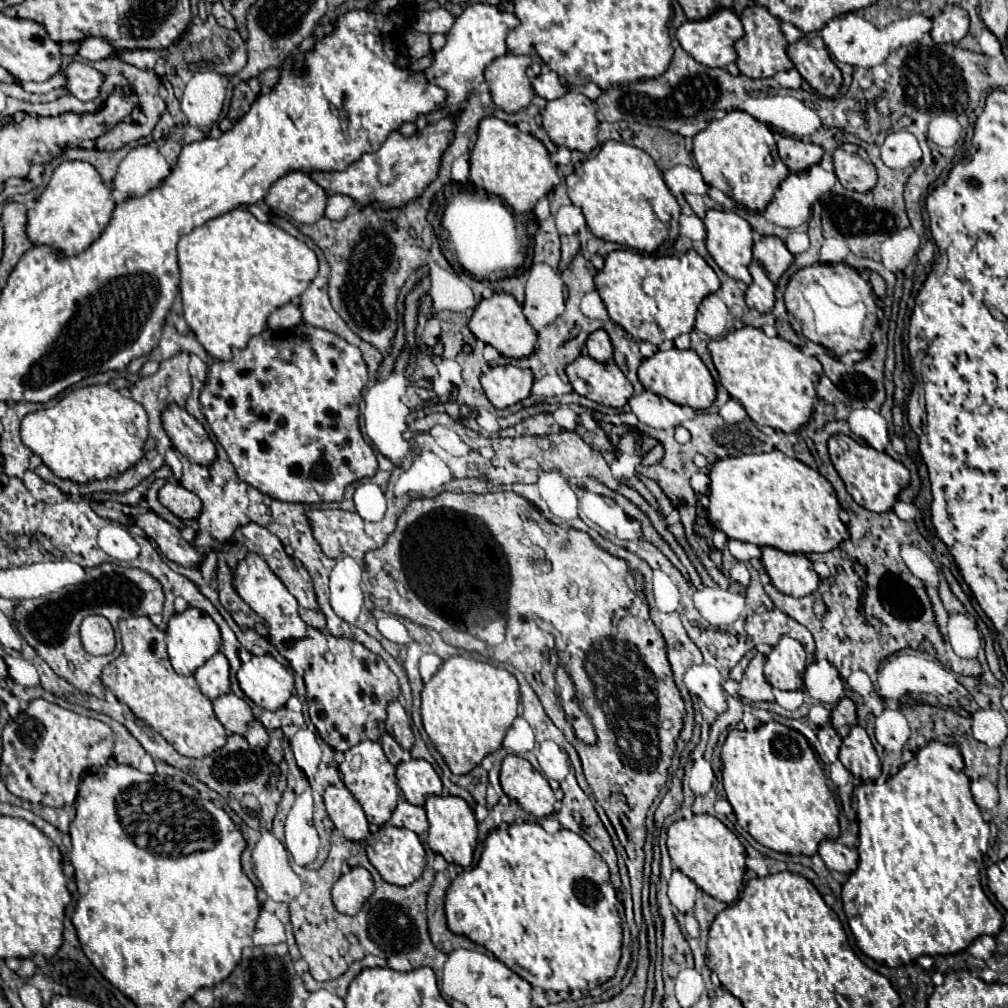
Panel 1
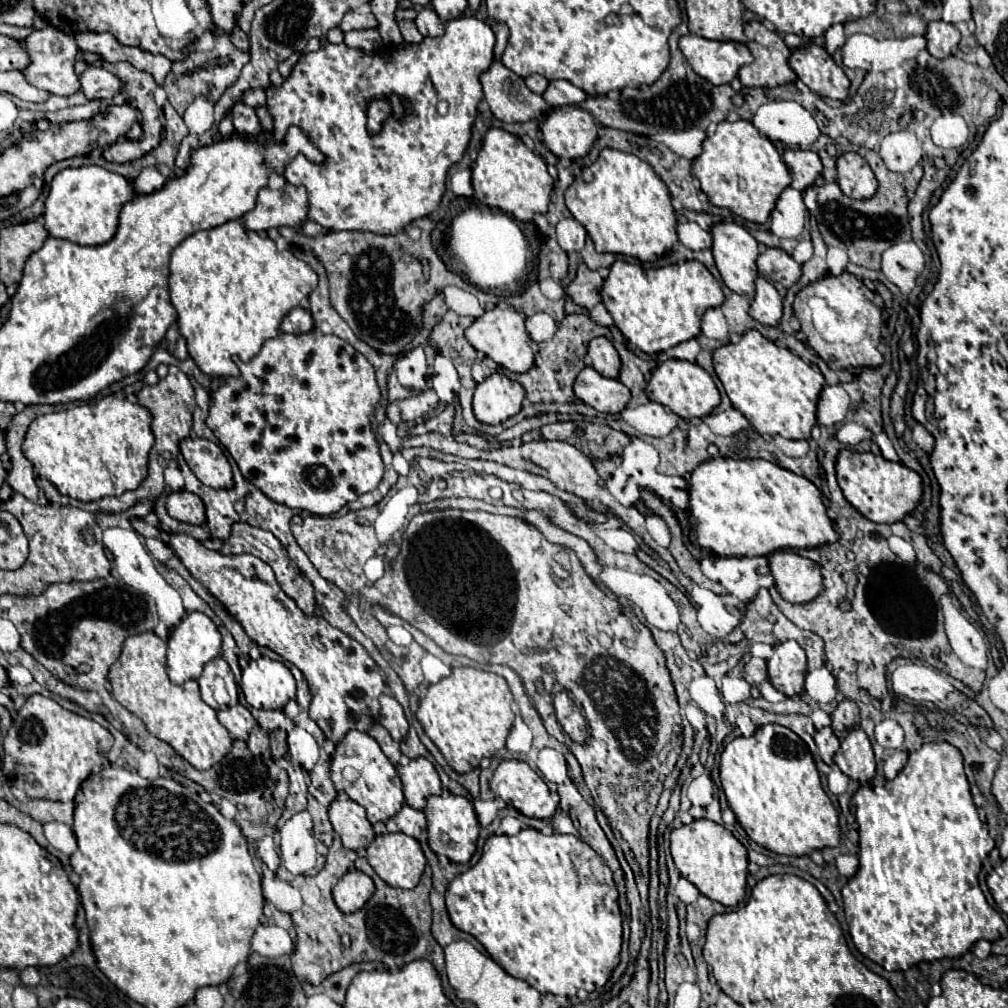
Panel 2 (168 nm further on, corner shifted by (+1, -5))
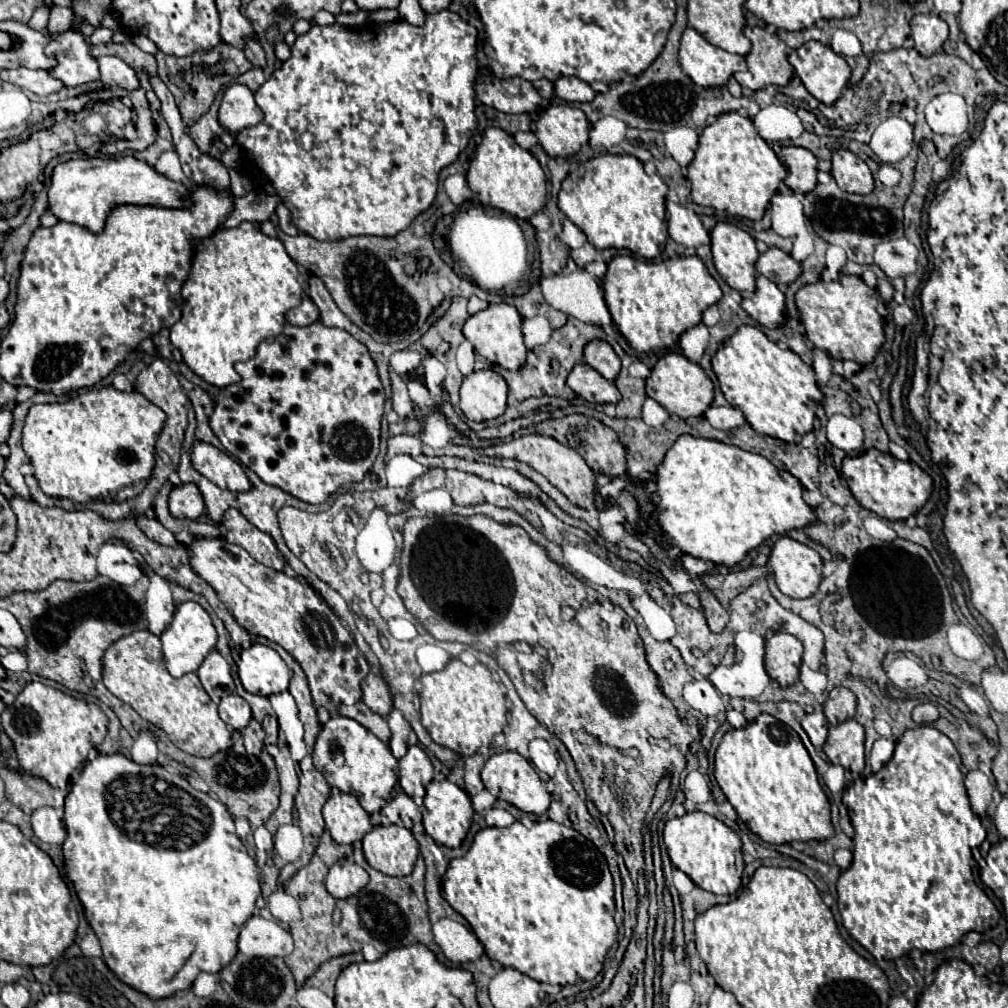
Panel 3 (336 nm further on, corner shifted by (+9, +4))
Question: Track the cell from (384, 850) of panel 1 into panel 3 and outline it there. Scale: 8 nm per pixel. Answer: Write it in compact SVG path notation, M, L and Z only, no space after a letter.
M375 826L363 838L363 852L375 870L403 878L413 872L419 844L403 826Z

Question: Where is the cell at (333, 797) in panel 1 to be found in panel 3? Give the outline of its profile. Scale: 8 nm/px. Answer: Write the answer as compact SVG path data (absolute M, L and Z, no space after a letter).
M333 790L323 806L323 818L337 844L353 844L371 832L369 814L361 808L355 796Z

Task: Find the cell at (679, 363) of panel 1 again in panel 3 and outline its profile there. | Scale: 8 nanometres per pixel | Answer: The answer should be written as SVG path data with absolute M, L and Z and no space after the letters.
M671 352L655 364L651 376L647 378L647 396L657 400L669 414L679 418L699 418L713 402L713 382L699 364L687 360L683 354Z

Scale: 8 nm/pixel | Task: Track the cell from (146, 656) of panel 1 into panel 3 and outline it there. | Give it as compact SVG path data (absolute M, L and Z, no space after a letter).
M147 630L123 636L107 648L103 656L103 682L109 692L127 702L141 718L161 728L187 754L209 758L233 744L227 724L217 714L217 704L203 690L197 674L173 678L163 662L159 636Z

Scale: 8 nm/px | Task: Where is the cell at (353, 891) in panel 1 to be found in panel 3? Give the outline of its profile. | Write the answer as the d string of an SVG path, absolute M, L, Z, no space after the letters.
M343 858L331 866L325 886L333 898L349 898L357 894L367 882L369 882L369 874L355 862Z

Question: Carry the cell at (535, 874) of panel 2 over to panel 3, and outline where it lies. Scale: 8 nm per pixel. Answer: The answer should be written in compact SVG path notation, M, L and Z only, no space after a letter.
M553 820L535 822L531 828L523 826L521 822L513 822L507 828L483 828L483 830L479 830L475 834L475 840L473 840L473 846L469 848L469 852L461 858L451 860L447 874L445 874L445 880L443 880L443 898L469 922L469 926L477 934L479 942L485 946L485 952L491 960L497 960L503 966L515 968L515 970L523 972L525 976L529 976L537 982L545 982L545 984L565 986L565 984L575 984L577 980L593 980L601 972L603 960L605 960L609 948L613 946L613 942L617 940L617 924L613 920L613 914L615 914L613 878L611 878L609 866L605 862L605 856L577 830L567 828L567 826L553 822Z

